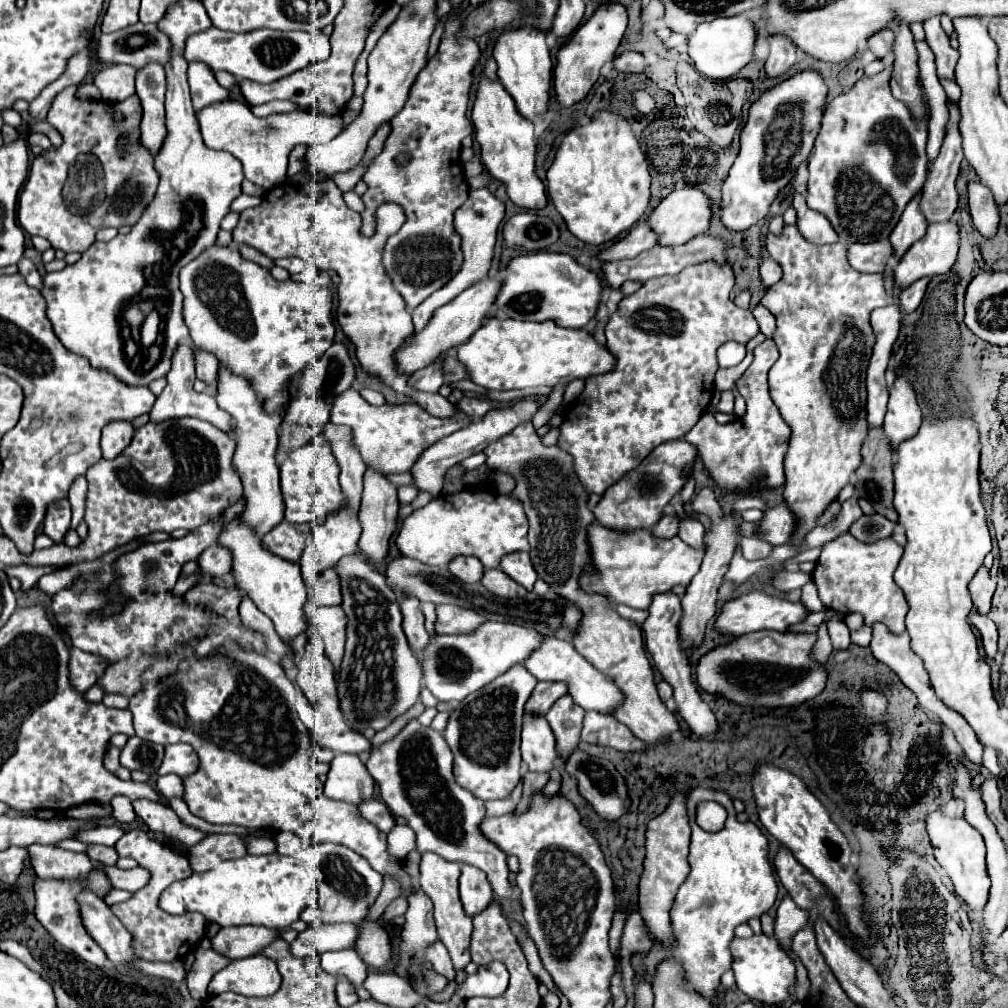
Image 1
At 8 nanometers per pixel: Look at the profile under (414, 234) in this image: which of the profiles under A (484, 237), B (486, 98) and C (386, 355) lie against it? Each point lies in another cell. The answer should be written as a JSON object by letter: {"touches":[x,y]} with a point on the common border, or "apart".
{"A":{"touches":[462,253]},"B":{"touches":[472,125]},"C":{"touches":[390,279]}}

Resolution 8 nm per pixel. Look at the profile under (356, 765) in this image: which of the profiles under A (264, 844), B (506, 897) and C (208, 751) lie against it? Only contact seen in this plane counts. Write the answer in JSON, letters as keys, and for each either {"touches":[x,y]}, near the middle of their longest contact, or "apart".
{"A":"apart","B":{"touches":[371,776]},"C":{"touches":[337,800]}}

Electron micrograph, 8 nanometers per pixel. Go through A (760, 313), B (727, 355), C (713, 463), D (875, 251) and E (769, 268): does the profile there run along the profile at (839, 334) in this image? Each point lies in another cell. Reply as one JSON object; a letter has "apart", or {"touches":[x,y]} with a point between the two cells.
{"A":{"touches":[772,315]},"B":"apart","C":{"touches":[779,412]},"D":{"touches":[857,269]},"E":{"touches":[781,270]}}

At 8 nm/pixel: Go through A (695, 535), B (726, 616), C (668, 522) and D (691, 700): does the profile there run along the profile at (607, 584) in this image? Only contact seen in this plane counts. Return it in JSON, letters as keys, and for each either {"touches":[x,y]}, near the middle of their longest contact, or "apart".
{"A":{"touches":[687,543]},"B":"apart","C":{"touches":[661,537]},"D":{"touches":[654,596]}}

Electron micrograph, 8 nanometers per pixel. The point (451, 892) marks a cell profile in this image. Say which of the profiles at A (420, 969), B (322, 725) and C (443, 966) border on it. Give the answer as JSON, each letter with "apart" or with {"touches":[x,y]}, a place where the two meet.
{"A":{"touches":[433,909]},"B":"apart","C":{"touches":[450,958]}}

